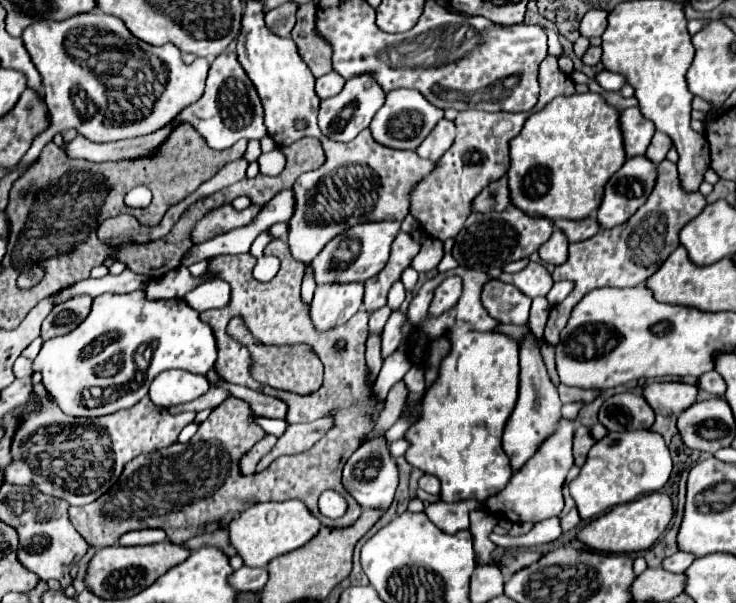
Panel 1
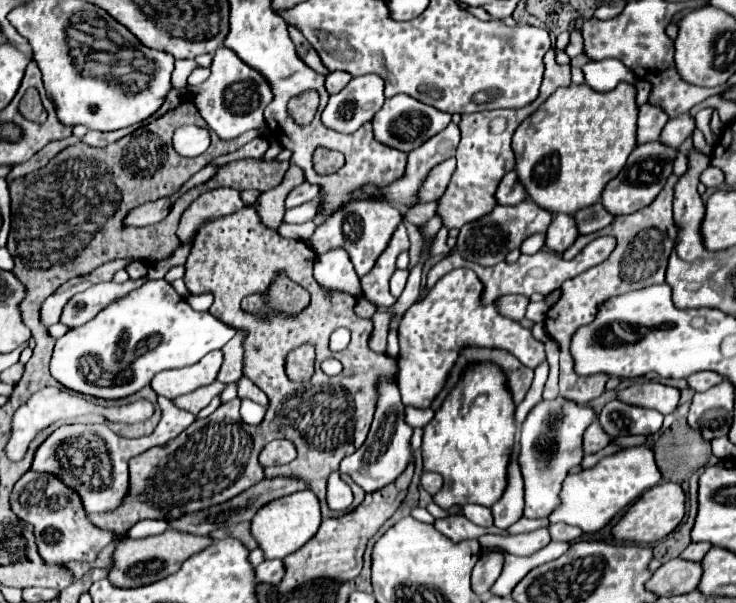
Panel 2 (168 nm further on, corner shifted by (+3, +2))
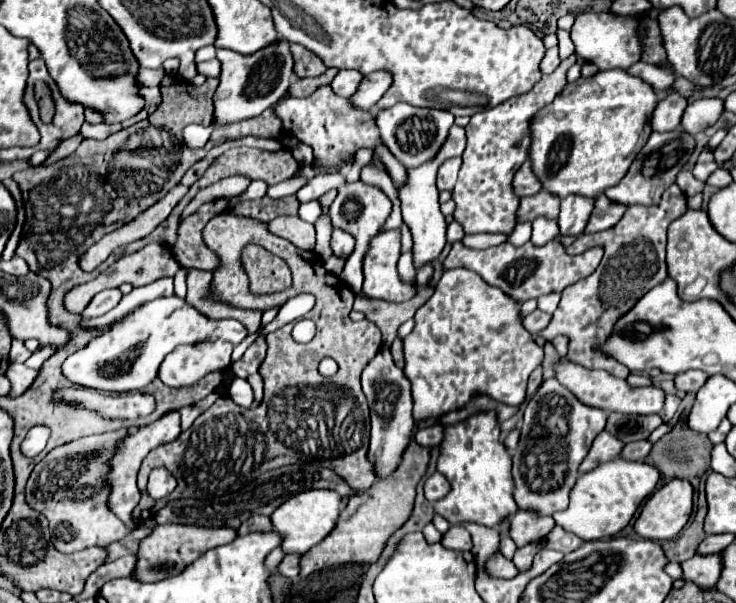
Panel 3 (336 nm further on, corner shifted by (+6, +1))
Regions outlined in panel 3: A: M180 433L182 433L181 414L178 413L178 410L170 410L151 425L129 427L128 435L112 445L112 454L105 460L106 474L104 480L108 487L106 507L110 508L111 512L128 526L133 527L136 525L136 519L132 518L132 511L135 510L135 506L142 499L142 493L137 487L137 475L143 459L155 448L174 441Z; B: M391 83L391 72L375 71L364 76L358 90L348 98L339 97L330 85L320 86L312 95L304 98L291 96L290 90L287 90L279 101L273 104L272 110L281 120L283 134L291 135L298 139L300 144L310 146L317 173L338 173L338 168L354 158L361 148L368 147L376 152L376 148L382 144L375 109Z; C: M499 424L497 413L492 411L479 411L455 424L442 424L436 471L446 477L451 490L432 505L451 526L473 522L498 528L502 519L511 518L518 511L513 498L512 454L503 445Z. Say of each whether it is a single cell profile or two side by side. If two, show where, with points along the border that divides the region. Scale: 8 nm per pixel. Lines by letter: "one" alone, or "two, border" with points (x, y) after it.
A: one
B: two, border (348, 98), (348, 103), (352, 107), (374, 111)
C: one

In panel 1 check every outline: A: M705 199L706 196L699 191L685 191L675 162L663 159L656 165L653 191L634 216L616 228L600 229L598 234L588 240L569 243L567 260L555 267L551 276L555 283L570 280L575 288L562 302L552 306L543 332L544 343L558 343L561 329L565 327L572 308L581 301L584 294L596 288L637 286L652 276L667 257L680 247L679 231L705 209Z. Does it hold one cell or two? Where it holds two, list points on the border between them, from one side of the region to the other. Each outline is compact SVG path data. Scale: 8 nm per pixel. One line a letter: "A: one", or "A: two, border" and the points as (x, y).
A: one

